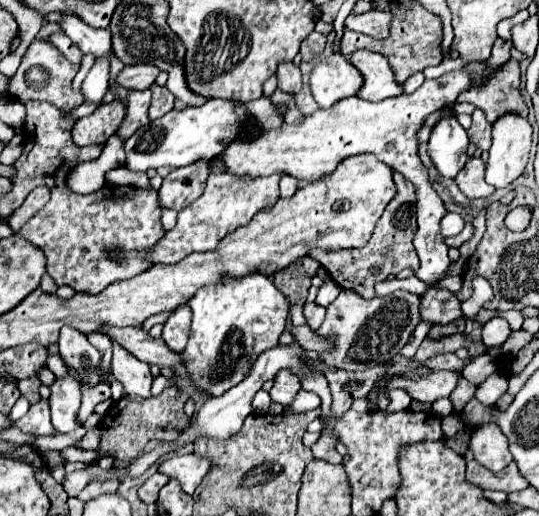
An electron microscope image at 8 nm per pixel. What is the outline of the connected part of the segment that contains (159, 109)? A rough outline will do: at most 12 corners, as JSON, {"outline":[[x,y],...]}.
{"outline":[[150,86],[150,120],[174,108],[174,96],[166,86]]}

